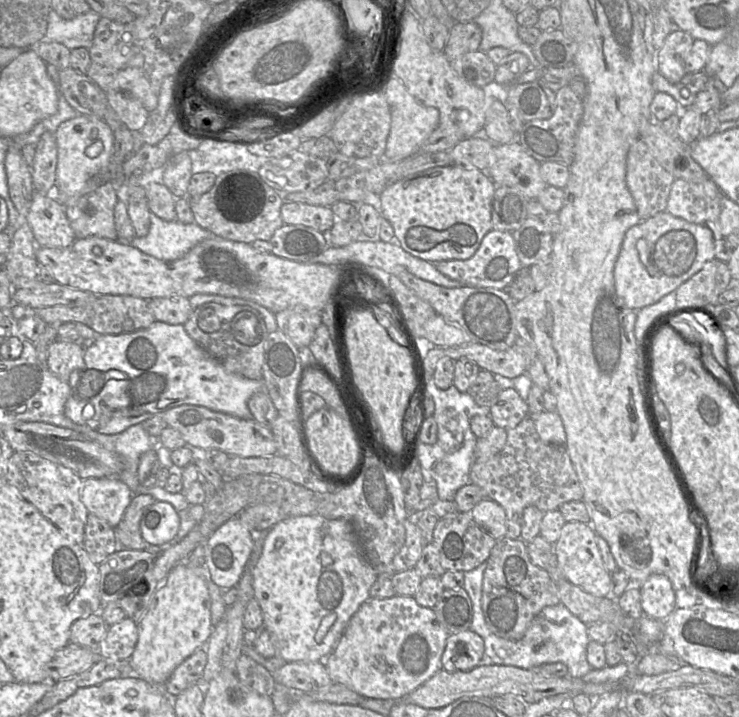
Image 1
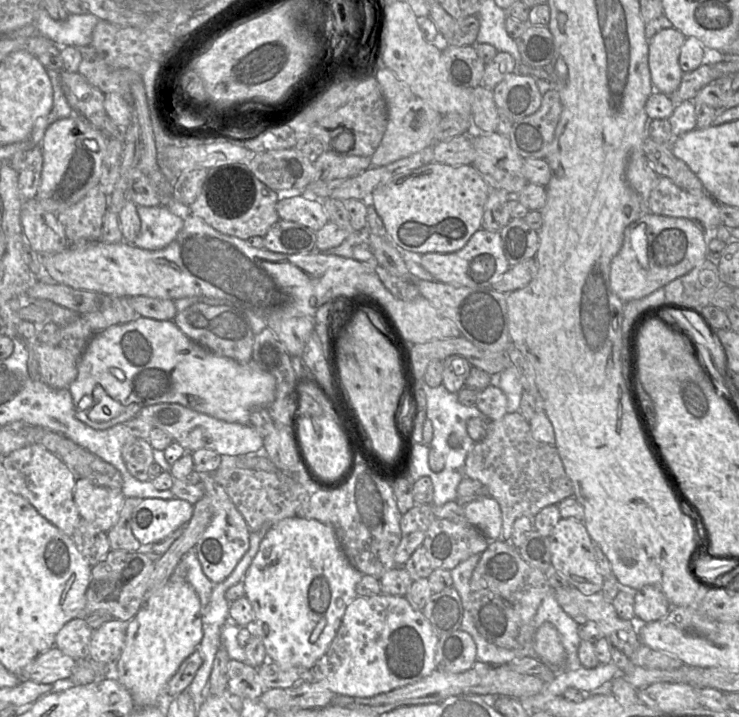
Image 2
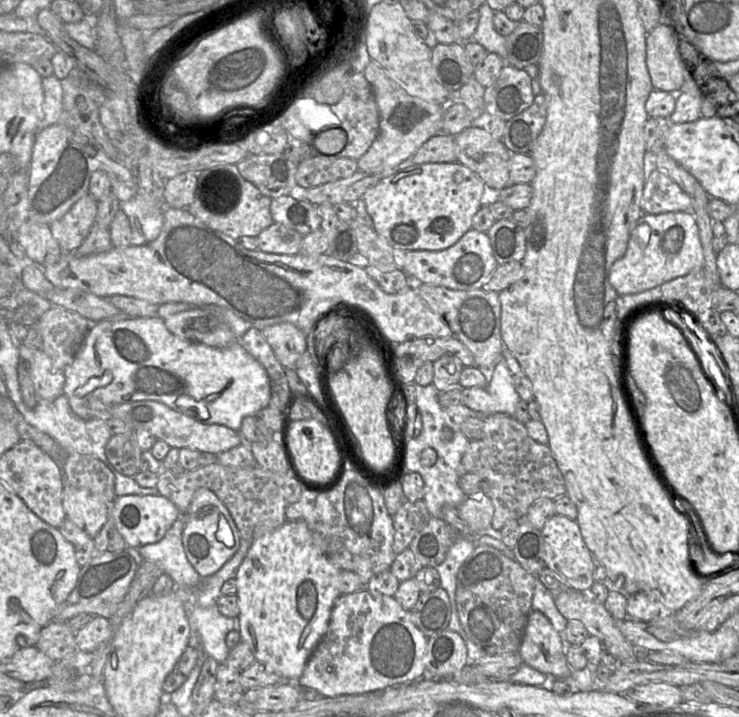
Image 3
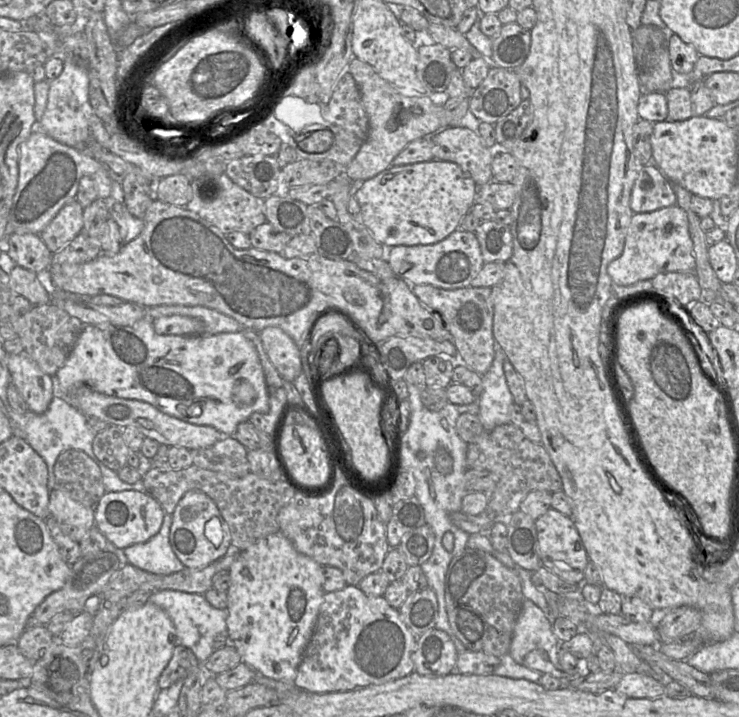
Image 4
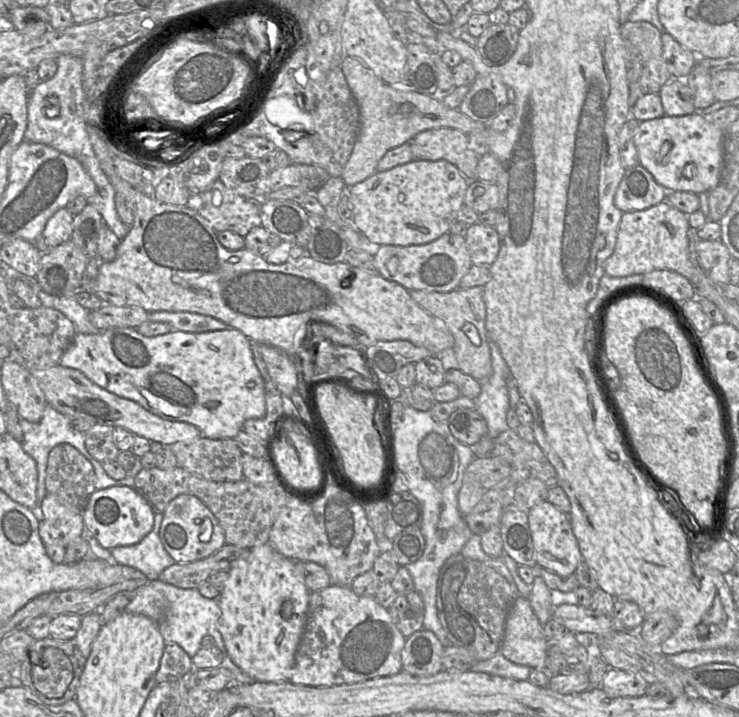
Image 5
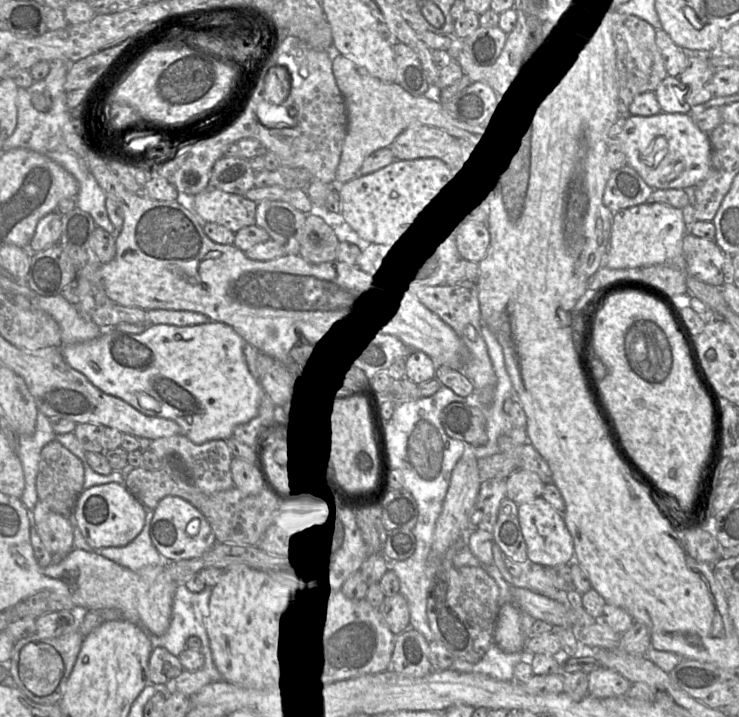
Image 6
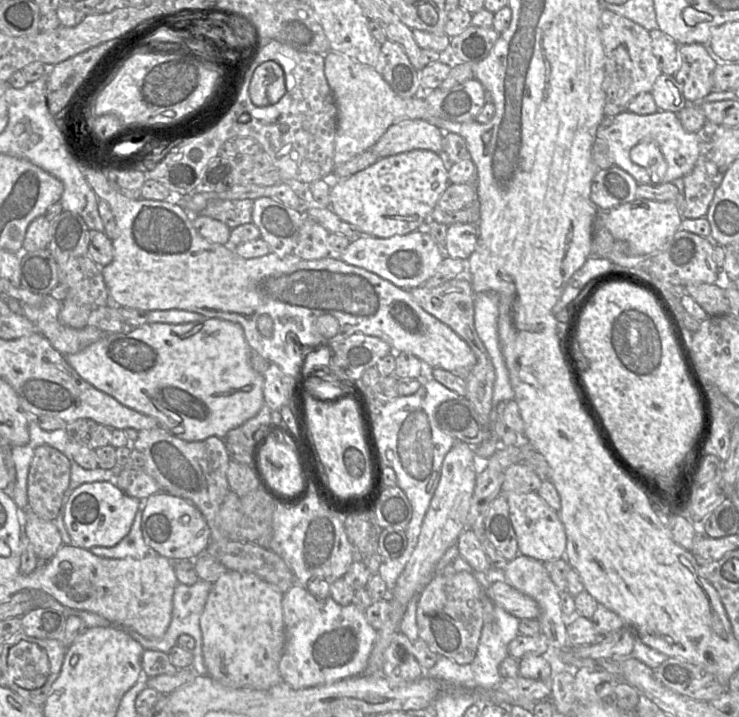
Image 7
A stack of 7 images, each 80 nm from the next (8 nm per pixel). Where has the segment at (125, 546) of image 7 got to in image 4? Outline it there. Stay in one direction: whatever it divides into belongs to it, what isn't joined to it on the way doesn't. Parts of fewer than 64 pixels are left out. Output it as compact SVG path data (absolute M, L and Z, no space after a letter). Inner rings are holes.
M165 514L155 536L145 543L124 548L128 564L155 575L170 575L183 570L185 566L174 554L169 542L171 525L172 515Z

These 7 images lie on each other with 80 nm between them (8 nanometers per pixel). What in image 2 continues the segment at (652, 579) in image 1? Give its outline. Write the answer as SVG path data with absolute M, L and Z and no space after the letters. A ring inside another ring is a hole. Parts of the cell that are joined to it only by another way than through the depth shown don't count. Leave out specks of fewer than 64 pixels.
M645 585L634 592L634 612L636 618L649 623L664 618L672 605L655 585Z

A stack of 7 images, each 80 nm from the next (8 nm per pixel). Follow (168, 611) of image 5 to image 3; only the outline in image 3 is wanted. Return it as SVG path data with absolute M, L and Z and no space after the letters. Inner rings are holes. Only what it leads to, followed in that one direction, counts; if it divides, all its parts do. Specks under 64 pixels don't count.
M190 595L192 600L189 600L188 605L188 620L191 630L190 646L196 649L201 649L207 658L215 659L219 664L223 663L229 654L230 649L226 645L226 636L231 631L239 631L239 623L237 618L229 618L223 616L215 607L214 608L203 608L193 603L193 597Z

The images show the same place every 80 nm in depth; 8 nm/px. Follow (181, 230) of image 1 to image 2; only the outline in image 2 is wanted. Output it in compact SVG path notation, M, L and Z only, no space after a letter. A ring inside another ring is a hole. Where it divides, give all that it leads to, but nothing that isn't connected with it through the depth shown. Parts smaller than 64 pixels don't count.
M137 206L137 212L141 221L141 229L140 229L139 236L142 233L142 240L136 245L136 247L142 249L159 250L166 247L176 238L176 236L180 232L184 224L184 219L173 214L167 206L153 206L153 207Z

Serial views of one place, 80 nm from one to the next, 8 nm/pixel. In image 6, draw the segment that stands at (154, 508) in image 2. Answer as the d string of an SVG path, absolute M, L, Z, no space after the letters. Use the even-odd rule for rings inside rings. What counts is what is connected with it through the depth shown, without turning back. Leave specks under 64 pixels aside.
M107 483L84 489L71 515L71 521L89 546L94 549L123 547L142 531L146 518L145 506L123 485Z

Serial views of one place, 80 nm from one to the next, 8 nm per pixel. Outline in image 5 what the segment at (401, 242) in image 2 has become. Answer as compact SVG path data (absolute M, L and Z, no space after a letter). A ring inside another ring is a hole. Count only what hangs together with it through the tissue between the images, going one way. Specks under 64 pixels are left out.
M412 160L383 172L376 172L348 189L353 204L352 218L358 229L379 245L409 246L432 242L446 234L464 206L469 181L460 170L446 160Z

